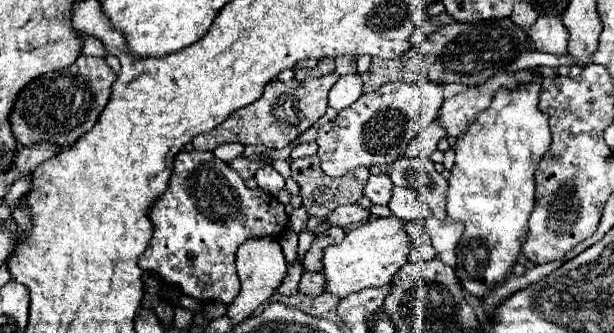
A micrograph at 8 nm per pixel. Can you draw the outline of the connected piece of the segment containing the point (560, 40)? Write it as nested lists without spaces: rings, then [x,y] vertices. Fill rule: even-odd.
[[[538,16],[528,30],[528,36],[538,52],[548,52],[554,56],[566,54],[568,28],[564,28],[564,22],[558,16]]]

